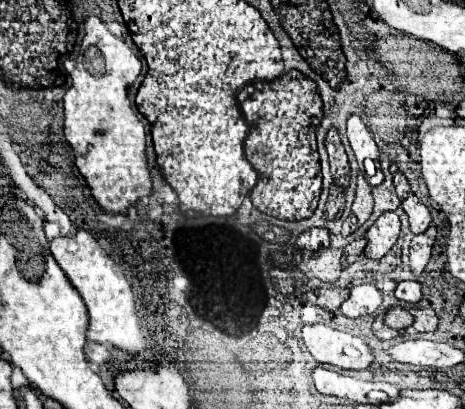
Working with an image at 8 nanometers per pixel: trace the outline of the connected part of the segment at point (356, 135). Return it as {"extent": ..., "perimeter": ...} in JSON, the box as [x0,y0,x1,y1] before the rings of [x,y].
{"extent":[347,116,383,186],"perimeter":[[[351,116],[347,120],[347,138],[349,138],[349,144],[351,144],[353,152],[355,152],[359,170],[363,170],[363,160],[365,158],[371,158],[375,162],[377,176],[373,180],[369,180],[369,184],[379,186],[383,182],[383,174],[379,172],[379,150],[377,150],[377,144],[375,144],[371,132],[365,128],[365,124],[361,122],[359,116]]]}

